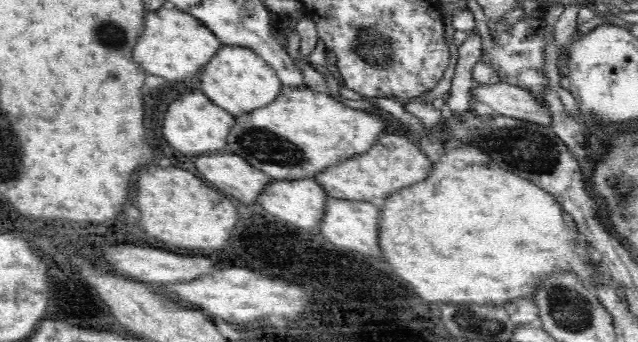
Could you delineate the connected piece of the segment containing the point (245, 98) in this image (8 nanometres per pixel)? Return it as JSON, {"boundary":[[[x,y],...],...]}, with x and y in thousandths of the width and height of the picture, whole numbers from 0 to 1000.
{"boundary":[[[353,132],[353,140],[323,190],[323,213],[310,219],[307,249],[342,313],[370,342],[420,313],[439,284],[442,260],[447,257],[434,208],[397,146],[357,132]]]}

